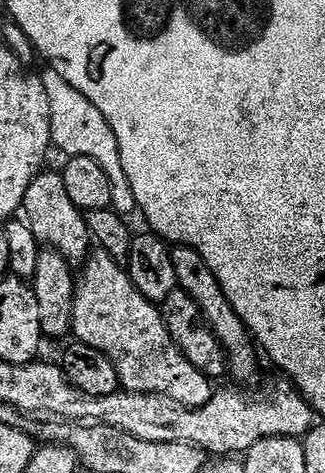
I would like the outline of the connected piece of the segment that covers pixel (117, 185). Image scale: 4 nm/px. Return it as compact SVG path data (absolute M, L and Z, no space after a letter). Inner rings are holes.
M50 69L44 72L41 78L45 85L45 97L49 97L49 121L54 150L64 151L67 157L89 157L89 161L97 161L97 165L105 169L113 189L110 208L124 217L136 214L133 188L129 185L129 177L125 177L125 169L121 166L121 149L117 145L117 137L113 137L113 129L109 129L109 121L105 121L105 113L101 113L101 109L97 109L97 105L93 105L85 93L77 93L77 89L73 89L73 85L69 85L61 73Z

